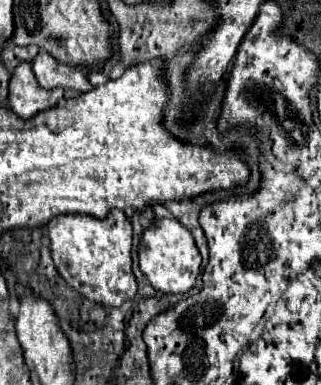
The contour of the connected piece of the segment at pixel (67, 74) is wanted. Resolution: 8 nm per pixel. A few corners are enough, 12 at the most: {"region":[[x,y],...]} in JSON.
{"region":[[50,53],[34,57],[32,71],[44,89],[78,93],[93,88],[84,69],[62,65]]}

